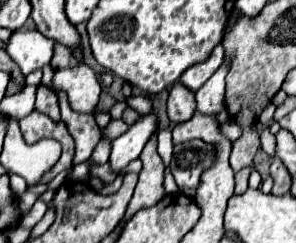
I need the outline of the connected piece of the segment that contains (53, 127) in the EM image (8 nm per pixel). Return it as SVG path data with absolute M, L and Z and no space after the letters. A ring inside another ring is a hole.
M31 112L29 116L25 116L21 122L21 132L27 144L35 144L43 138L53 138L63 146L61 158L57 160L57 164L49 170L49 174L43 176L41 184L49 182L53 176L57 176L63 170L69 170L73 166L73 156L75 156L75 142L67 130L67 124L63 120L55 122L53 118L49 118L47 114L41 112Z

